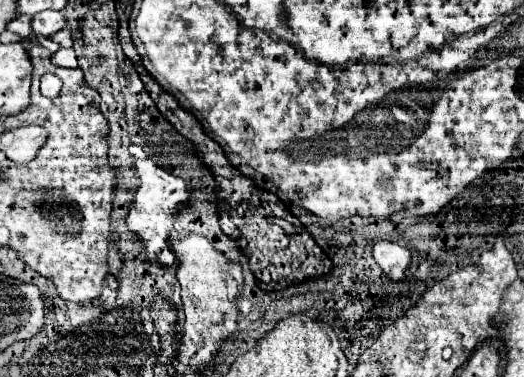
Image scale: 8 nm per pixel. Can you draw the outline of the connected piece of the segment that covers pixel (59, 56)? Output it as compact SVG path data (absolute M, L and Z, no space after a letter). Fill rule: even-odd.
M58 49L52 55L52 63L60 67L78 67L78 59L74 55L74 49Z

